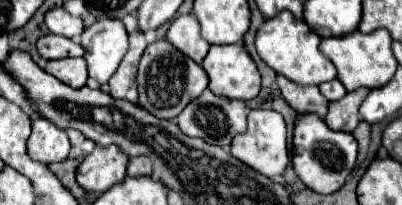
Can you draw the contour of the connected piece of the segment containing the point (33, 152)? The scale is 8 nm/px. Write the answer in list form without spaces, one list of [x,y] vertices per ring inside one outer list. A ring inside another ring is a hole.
[[[46,118],[32,122],[32,134],[28,138],[28,156],[42,164],[64,162],[70,152],[70,140],[64,130],[56,128]]]

